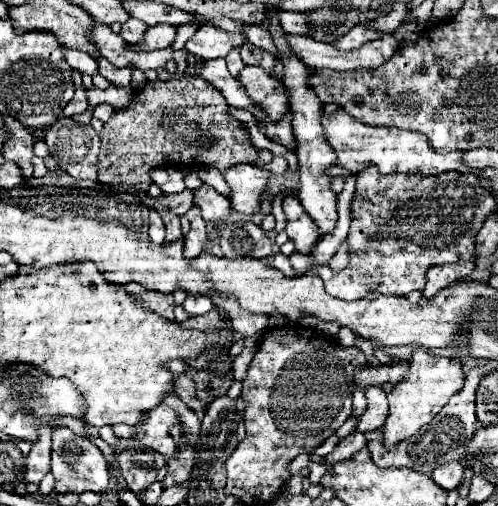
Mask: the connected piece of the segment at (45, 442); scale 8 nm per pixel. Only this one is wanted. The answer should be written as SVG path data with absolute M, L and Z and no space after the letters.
M39 431L37 441L31 445L31 451L27 455L25 463L25 481L27 483L39 483L45 473L51 471L51 437L49 433Z

